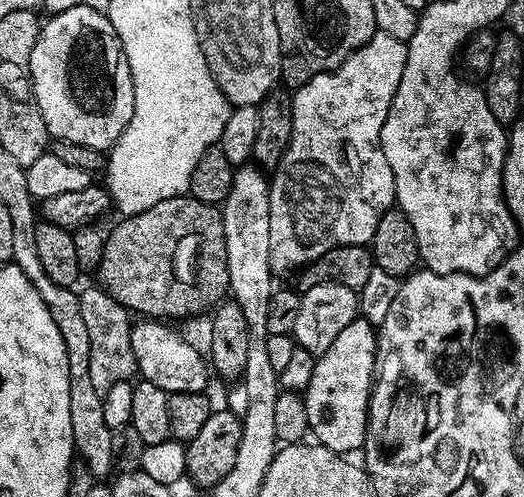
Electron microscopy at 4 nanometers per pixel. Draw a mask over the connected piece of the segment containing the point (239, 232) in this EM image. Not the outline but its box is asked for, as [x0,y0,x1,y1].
[220,164,275,350]

